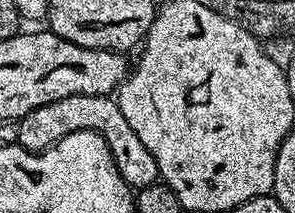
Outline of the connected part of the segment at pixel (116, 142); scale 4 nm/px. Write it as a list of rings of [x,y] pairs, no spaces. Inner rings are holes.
[[[107,94],[98,96],[66,96],[62,100],[54,100],[50,104],[42,104],[42,108],[34,108],[25,118],[19,119],[18,143],[25,150],[45,150],[50,148],[62,136],[70,136],[70,132],[79,130],[93,130],[106,140],[110,152],[114,156],[114,164],[126,180],[126,184],[133,188],[141,188],[155,183],[160,178],[158,164],[154,164],[154,156],[138,140],[134,128],[130,128],[126,116],[122,116],[122,108],[116,103],[115,97]]]

